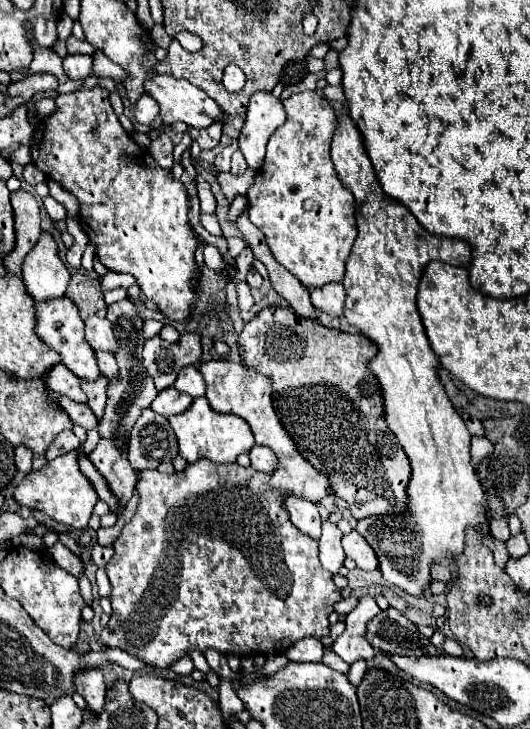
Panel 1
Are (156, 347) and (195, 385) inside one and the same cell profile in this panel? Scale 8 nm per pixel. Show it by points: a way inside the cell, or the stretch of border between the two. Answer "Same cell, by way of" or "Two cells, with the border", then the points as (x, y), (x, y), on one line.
Two cells, with the border (173, 386), (173, 384), (176, 382), (176, 379), (178, 378), (178, 373), (180, 373), (180, 371), (184, 369), (184, 367), (192, 366), (199, 368)

